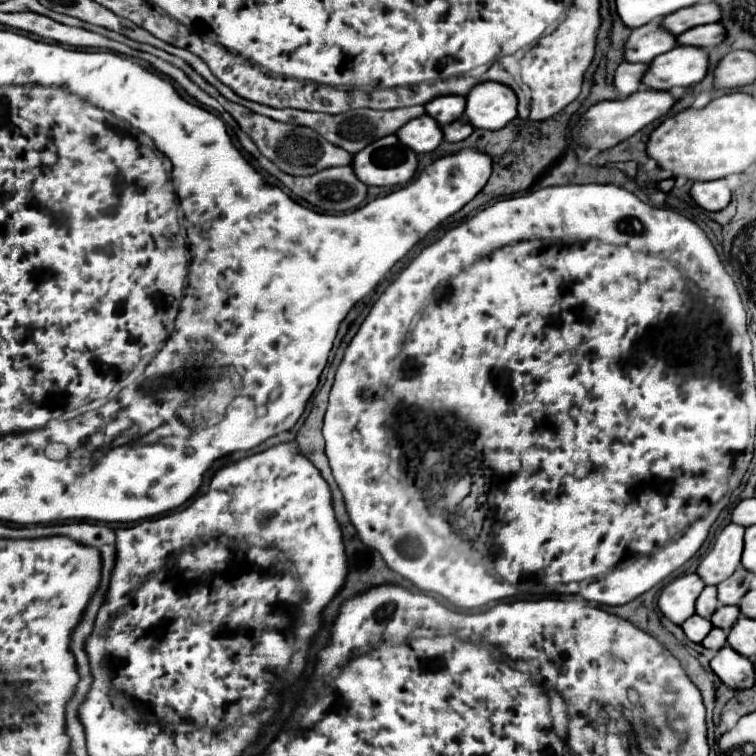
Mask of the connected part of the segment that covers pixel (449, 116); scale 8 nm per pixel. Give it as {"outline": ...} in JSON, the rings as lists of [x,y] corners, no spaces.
{"outline":[[[438,96],[426,104],[426,112],[440,124],[446,126],[458,118],[462,118],[466,108],[466,98],[464,96]]]}

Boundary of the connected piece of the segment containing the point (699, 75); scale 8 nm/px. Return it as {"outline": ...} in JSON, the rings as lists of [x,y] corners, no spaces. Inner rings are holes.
{"outline":[[[676,46],[650,62],[642,82],[652,90],[670,90],[674,86],[692,86],[704,80],[708,72],[708,52],[696,46]]]}

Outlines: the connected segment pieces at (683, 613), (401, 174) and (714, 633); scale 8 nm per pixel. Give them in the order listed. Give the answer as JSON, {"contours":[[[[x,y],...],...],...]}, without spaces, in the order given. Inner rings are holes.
{"contours":[[[[696,574],[678,576],[676,580],[672,580],[670,584],[664,586],[664,590],[658,598],[658,606],[660,606],[662,614],[668,620],[672,620],[674,624],[682,624],[696,612],[694,604],[698,600],[700,592],[704,590],[704,586],[706,584]]],[[[392,134],[368,144],[358,156],[354,156],[354,174],[366,186],[402,186],[410,182],[418,168],[418,156],[414,150],[400,144]]],[[[712,628],[710,634],[702,640],[704,648],[712,648],[712,650],[720,650],[726,644],[726,632],[722,628]]]]}

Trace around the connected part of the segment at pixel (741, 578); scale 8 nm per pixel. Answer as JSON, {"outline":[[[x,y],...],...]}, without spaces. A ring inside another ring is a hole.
{"outline":[[[738,568],[730,578],[726,578],[722,584],[718,584],[718,600],[722,604],[738,604],[742,600],[742,596],[750,590],[752,578],[754,578],[752,572]]]}

